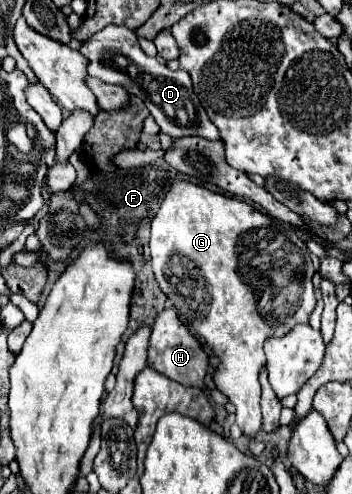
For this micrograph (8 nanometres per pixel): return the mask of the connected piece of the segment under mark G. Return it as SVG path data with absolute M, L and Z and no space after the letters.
M185 179L173 181L157 215L151 221L151 257L159 287L173 303L181 321L205 339L217 353L221 365L213 375L215 385L237 407L237 425L247 439L255 439L261 431L261 385L259 369L265 365L263 343L267 337L281 337L297 323L307 323L317 303L313 293L313 263L307 245L297 237L291 225L269 217L257 207L237 199L213 193Z

